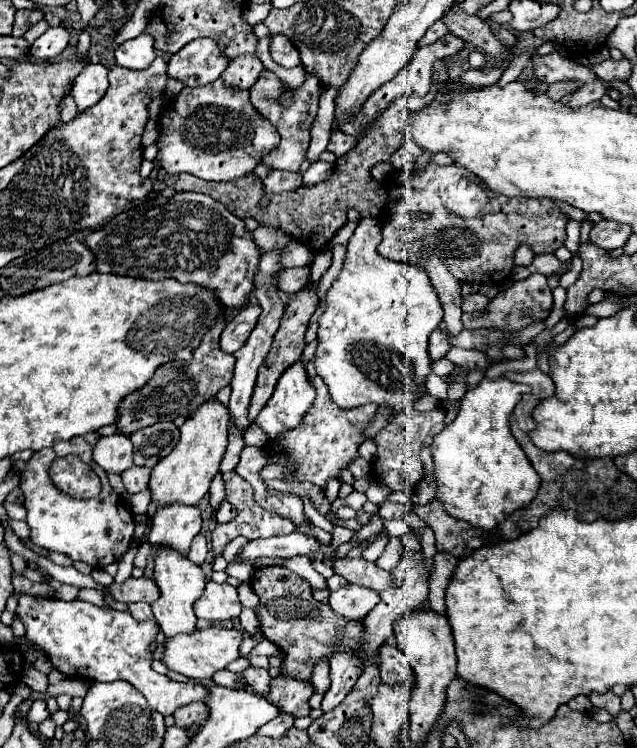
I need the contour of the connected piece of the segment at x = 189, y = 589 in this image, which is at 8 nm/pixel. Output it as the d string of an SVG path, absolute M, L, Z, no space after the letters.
M150 544L150 548L154 550L154 582L160 590L160 598L152 602L152 610L160 630L166 634L166 638L172 638L180 632L194 632L198 618L194 614L192 604L200 598L206 584L202 568L164 544Z

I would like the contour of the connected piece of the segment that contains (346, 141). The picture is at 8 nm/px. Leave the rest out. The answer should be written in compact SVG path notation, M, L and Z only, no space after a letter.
M334 130L326 150L328 150L328 152L332 152L332 154L336 154L336 156L340 158L340 156L344 156L346 152L350 152L354 146L356 146L356 138L346 136L346 134L344 134L344 132L340 132L340 130Z

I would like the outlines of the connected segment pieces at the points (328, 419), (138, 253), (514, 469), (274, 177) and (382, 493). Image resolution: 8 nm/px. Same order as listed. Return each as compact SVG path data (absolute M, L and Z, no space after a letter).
M318 376L312 380L312 386L316 390L316 400L312 404L312 408L308 410L308 414L304 416L304 420L300 422L298 428L288 430L274 446L274 452L286 454L288 456L288 464L298 466L300 470L296 474L292 474L292 478L300 478L300 480L308 480L320 488L326 488L328 478L338 476L342 468L348 468L348 464L358 456L358 446L364 442L364 428L370 424L370 420L376 414L376 404L364 404L358 408L338 408L330 394L328 388L324 384L324 380L320 380Z
M178 192L172 200L164 198L162 202L158 202L158 198L144 200L142 204L122 212L120 216L114 216L104 226L90 232L82 242L96 258L96 272L146 280L174 278L182 284L198 284L212 290L228 308L244 306L248 294L254 290L254 272L260 262L260 252L254 246L252 234L244 230L244 220L232 216L232 212L228 212L220 202L212 200L210 196L194 192Z
M504 376L498 380L484 378L476 388L466 392L456 420L434 436L430 450L434 458L436 498L450 516L482 530L494 530L506 516L528 506L536 496L540 478L508 424L514 406L526 392L530 392L526 384L510 382Z
M270 170L268 176L262 180L266 196L280 194L284 190L296 190L302 186L302 174L284 172L284 170Z
M372 480L370 488L366 490L366 498L368 498L370 502L374 502L374 504L384 504L388 494L390 494L390 488L384 486L384 484L380 484L378 480Z

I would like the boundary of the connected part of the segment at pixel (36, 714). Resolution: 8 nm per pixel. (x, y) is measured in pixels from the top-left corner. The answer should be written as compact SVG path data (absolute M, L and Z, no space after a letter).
M36 700L32 704L32 708L28 710L28 724L30 728L36 728L38 722L47 719L50 716L48 708L46 708L46 702L44 700Z

